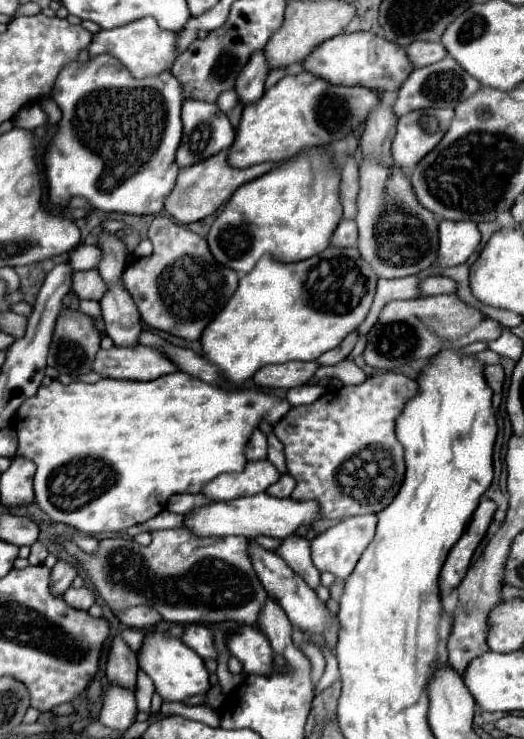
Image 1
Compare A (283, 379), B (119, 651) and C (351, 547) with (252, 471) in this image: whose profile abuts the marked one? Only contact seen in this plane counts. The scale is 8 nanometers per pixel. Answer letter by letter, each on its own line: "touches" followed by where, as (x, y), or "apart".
A: apart
B: apart
C: apart

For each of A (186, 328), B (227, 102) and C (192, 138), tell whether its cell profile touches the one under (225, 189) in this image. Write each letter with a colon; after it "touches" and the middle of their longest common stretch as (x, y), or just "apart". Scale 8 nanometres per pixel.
A: touches (173, 220)
B: apart
C: touches (204, 159)

